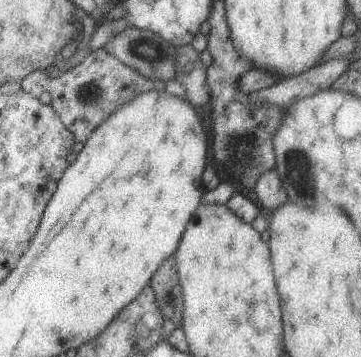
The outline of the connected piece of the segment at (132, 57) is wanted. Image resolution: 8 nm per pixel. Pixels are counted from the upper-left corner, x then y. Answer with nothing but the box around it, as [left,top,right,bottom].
[103,29,177,80]

